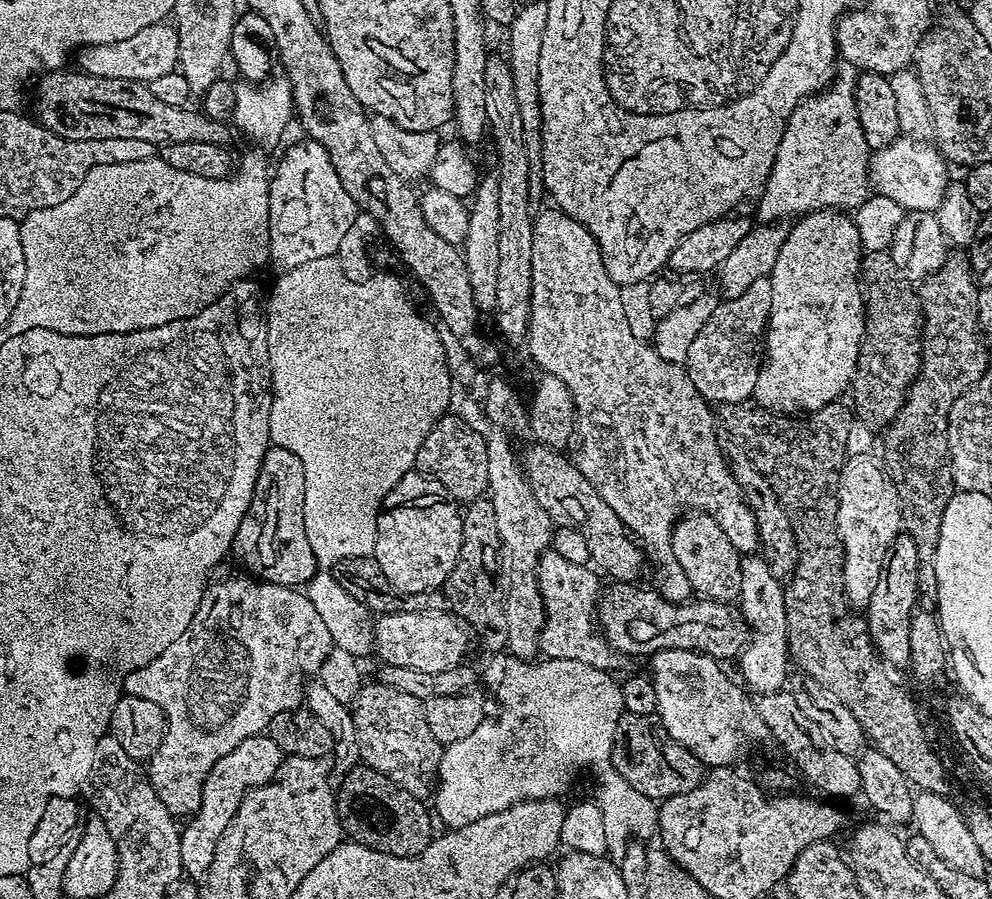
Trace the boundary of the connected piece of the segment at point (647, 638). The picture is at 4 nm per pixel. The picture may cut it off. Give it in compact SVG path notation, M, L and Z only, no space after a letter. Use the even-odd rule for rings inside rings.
M612 582L609 585L609 588L607 585L601 591L596 606L596 619L599 631L608 641L608 645L625 657L644 656L648 658L653 652L660 652L663 648L677 648L678 650L703 652L705 656L710 656L713 660L727 662L731 656L732 659L739 657L741 650L748 645L750 635L748 624L731 603L692 598L683 604L675 604L665 596L661 596L652 586L639 588L639 583L636 582Z

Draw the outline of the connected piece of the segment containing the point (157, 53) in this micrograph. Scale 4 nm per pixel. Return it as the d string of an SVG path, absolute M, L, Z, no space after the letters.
M161 22L147 26L144 30L139 30L138 34L131 35L118 42L110 42L106 45L90 45L81 47L79 71L85 72L94 78L126 78L136 80L139 84L149 84L154 78L162 78L162 74L170 74L177 67L178 56L178 34L171 23Z

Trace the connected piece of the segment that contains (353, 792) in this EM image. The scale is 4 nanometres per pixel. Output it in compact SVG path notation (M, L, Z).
M357 766L350 770L334 795L343 835L351 843L391 856L417 856L434 839L429 805L427 808L419 796L407 796L400 791L379 768Z

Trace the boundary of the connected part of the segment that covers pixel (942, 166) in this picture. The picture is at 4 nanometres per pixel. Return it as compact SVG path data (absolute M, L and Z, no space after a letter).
M897 138L869 157L869 181L873 191L890 198L905 211L932 212L940 207L950 177L946 172L947 161L933 145L912 138Z

